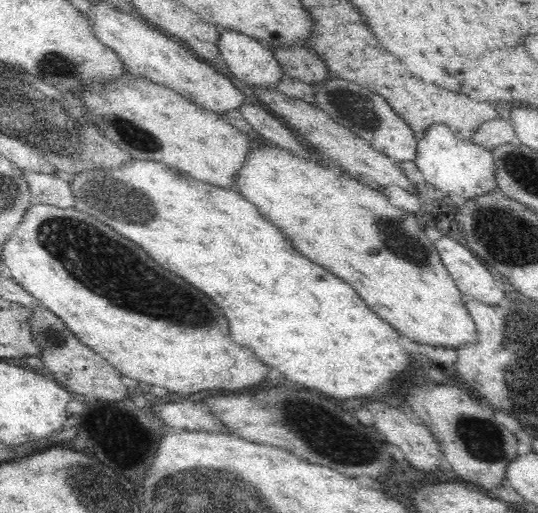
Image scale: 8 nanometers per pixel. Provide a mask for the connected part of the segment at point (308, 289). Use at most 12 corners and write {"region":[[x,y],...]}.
{"region":[[132,159],[70,182],[292,382],[412,354],[234,188]]}

